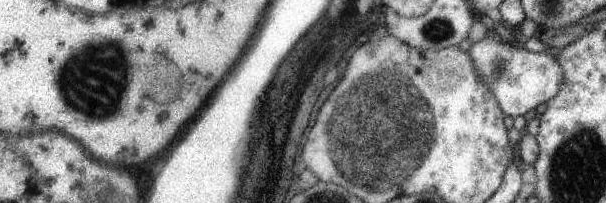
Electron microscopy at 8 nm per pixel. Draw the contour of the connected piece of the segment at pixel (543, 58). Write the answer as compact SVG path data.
M486 36L480 42L473 43L468 52L475 60L477 72L481 74L483 82L495 92L501 108L509 116L531 117L537 106L548 103L561 92L565 70L553 50L549 53L530 52L526 47L521 48L513 42Z

